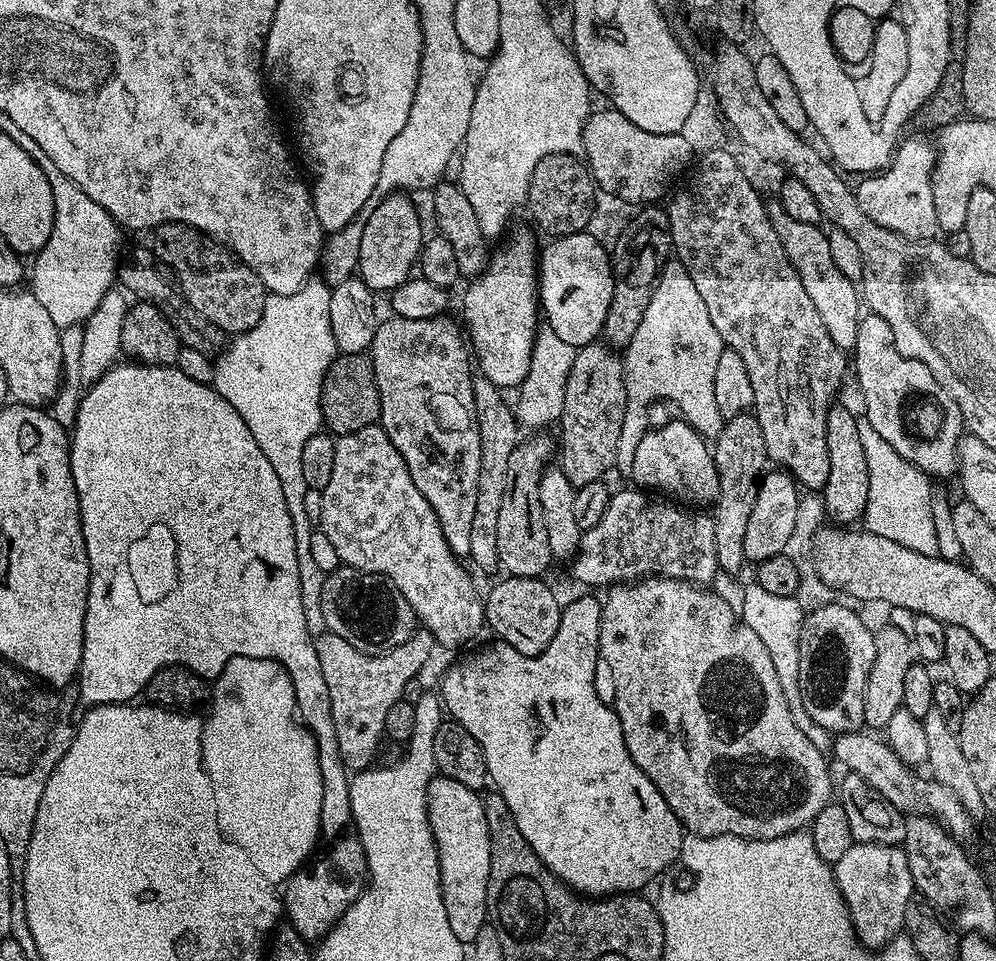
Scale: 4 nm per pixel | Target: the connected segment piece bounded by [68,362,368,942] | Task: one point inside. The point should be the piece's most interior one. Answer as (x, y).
(192, 557)

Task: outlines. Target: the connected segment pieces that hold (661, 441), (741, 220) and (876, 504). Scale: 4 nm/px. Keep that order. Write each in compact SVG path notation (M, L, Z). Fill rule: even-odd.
M674 418L660 428L649 429L636 447L630 478L635 485L646 490L656 488L659 495L677 503L704 508L711 505L718 492L718 474L713 451L707 441L682 418Z
M726 149L705 152L699 157L694 171L687 177L687 180L688 185L676 197L673 195L666 204L675 259L690 274L690 282L694 282L694 287L697 288L702 302L706 302L706 311L710 313L710 322L714 322L714 330L718 330L724 347L734 349L742 358L742 362L746 362L746 371L749 372L750 383L754 386L752 408L758 418L758 426L762 426L762 438L766 438L769 461L791 474L797 485L803 486L805 489L808 487L823 490L826 486L826 480L830 478L830 450L826 450L826 420L828 411L834 406L835 400L832 399L835 398L836 391L839 390L840 383L844 380L844 371L847 368L849 371L849 357L847 360L844 357L847 356L845 349L836 346L834 338L830 338L830 333L826 330L826 325L822 323L822 318L818 315L818 310L814 307L810 294L806 294L806 289L802 287L802 278L798 278L798 270L790 262L790 258L786 258L786 250L782 250L782 242L768 217L765 197L756 192L753 186L750 186L749 179L742 174L742 166L739 165L737 157Z
M866 418L858 419L858 438L862 438L862 446L866 453L866 470L870 470L870 494L866 498L866 510L862 517L862 524L865 529L882 538L890 538L890 542L898 542L898 546L906 546L910 550L918 550L918 554L927 556L938 556L938 533L934 530L934 506L932 498L934 495L933 481L914 462L908 462L870 426Z

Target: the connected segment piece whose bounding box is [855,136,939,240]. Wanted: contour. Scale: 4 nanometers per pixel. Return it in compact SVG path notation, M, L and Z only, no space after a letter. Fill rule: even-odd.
M914 136L903 144L900 144L894 152L895 156L904 156L904 168L912 168L912 172L916 172L916 176L912 176L912 184L892 184L892 167L888 167L878 173L873 173L863 177L860 184L857 183L855 194L858 198L858 204L863 211L874 222L878 222L884 229L894 230L896 233L902 234L907 240L931 240L939 231L937 226L937 210L934 207L933 196L933 168L936 160L928 160L928 156L936 156L935 143L929 141L922 136ZM924 168L928 168L929 176L920 176L920 172L924 172Z

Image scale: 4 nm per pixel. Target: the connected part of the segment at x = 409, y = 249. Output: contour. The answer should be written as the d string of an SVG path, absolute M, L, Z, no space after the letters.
M394 192L383 197L380 205L376 209L373 207L364 220L358 275L373 294L392 293L413 275L417 267L426 232L420 225L420 212L412 200L415 199L411 195Z

